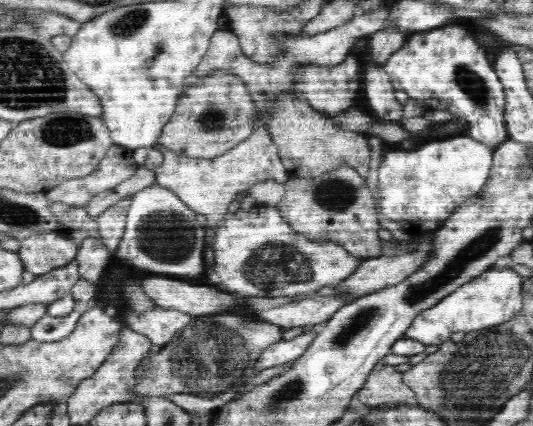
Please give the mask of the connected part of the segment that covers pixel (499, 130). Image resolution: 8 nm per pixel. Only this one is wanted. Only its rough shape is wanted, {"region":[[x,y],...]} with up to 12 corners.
{"region":[[457,22],[407,36],[392,85],[506,142],[504,86]]}

